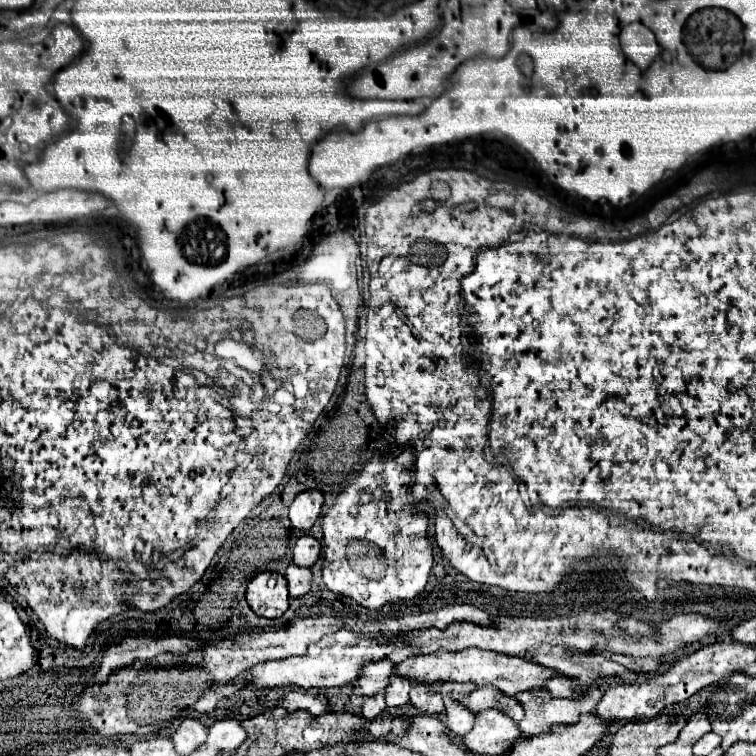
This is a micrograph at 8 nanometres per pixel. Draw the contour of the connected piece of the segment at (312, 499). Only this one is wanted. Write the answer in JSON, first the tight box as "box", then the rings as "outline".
{"box":[290,490,322,530],"outline":[[[306,490],[306,492],[300,492],[294,502],[290,504],[290,522],[294,528],[300,528],[300,530],[310,530],[320,514],[320,508],[322,508],[322,492],[320,490]]]}

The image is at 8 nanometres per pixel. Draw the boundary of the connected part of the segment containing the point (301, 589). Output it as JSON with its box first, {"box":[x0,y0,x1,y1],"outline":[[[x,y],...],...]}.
{"box":[284,564,312,598],"outline":[[[288,564],[284,576],[288,580],[288,590],[290,590],[292,598],[300,598],[300,596],[304,596],[310,590],[310,584],[312,584],[310,568]]]}

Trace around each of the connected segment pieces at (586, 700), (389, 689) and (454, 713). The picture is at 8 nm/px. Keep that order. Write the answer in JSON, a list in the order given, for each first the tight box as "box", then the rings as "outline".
[{"box":[516,688,602,736],"outline":[[[534,688],[526,690],[522,694],[516,694],[516,700],[522,702],[524,706],[524,720],[518,724],[520,730],[528,736],[548,732],[552,724],[574,724],[578,722],[580,714],[594,712],[600,698],[602,690],[592,688],[588,690],[582,700],[568,700],[568,698],[550,698],[548,690],[544,688]]]},{"box":[382,674,410,708],"outline":[[[392,674],[386,688],[382,690],[388,708],[400,708],[400,706],[408,704],[408,692],[410,692],[410,682],[396,674]]]},{"box":[444,698,474,736],"outline":[[[446,698],[444,722],[446,722],[446,728],[450,730],[452,736],[462,736],[462,734],[470,732],[472,722],[474,722],[474,714],[470,710],[466,710],[460,702]]]}]

